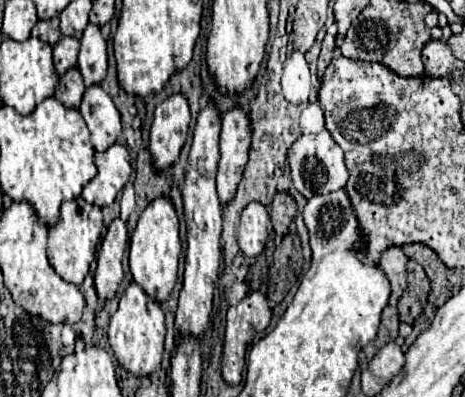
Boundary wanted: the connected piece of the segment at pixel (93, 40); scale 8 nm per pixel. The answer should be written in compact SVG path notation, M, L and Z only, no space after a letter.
M88 23L84 35L82 35L82 49L78 55L78 69L84 77L86 87L100 83L106 75L106 41L100 35L100 27L94 23Z

